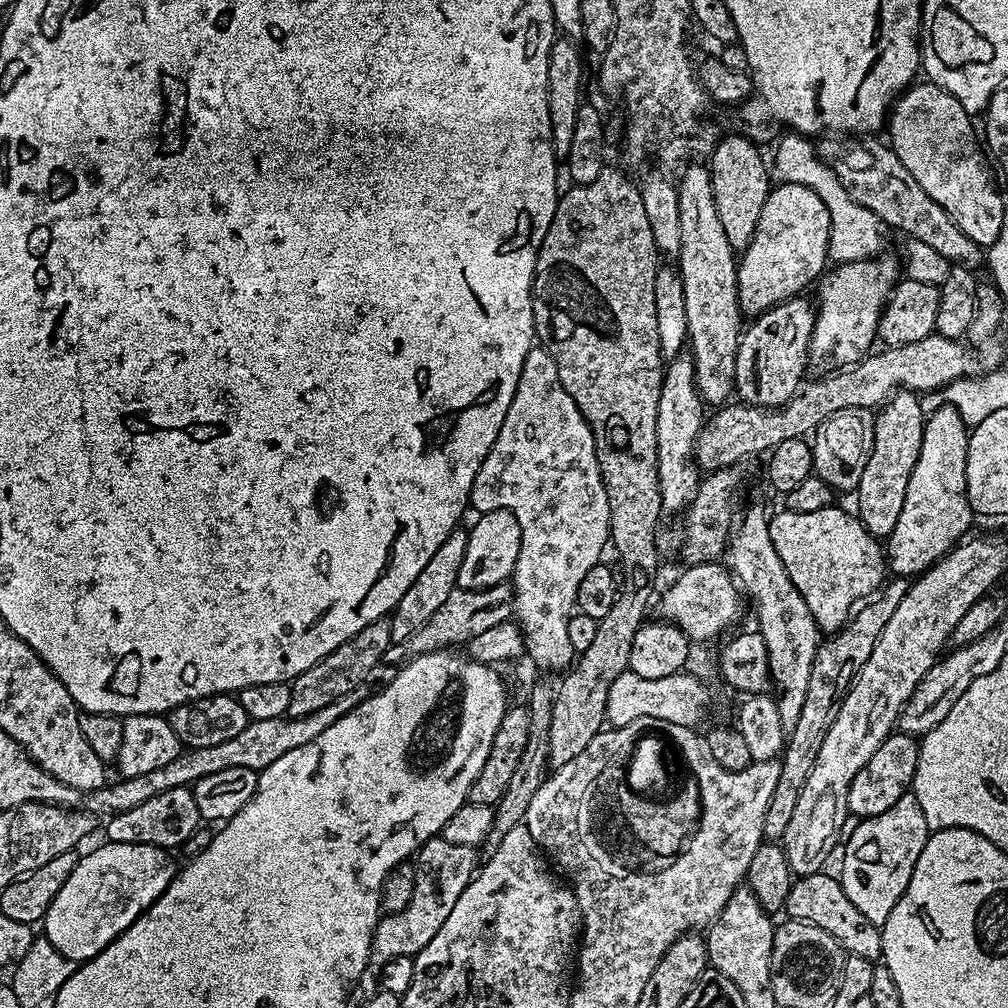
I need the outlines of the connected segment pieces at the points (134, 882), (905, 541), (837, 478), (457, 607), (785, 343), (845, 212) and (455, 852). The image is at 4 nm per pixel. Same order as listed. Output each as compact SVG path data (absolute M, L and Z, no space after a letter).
M101 843L101 848L81 855L74 866L74 874L66 880L66 886L58 890L54 902L49 906L47 914L42 921L45 939L64 957L73 962L93 960L116 940L143 912L155 902L170 886L172 877L176 875L177 865L172 865L172 860L167 851L153 844L109 844Z
M943 406L929 415L924 422L922 450L918 462L914 462L914 474L910 474L910 483L906 486L906 502L902 502L902 514L894 530L886 537L886 564L897 577L915 578L921 572L937 564L947 556L957 544L965 539L964 531L974 521L974 513L967 500L966 462L968 450L969 425L951 407Z
M847 408L830 414L816 427L811 437L812 471L833 493L855 493L862 482L862 470L870 462L870 450L874 446L874 416L867 408Z
M507 583L478 590L456 587L450 594L450 598L446 598L446 602L442 602L438 614L434 614L434 618L430 618L430 622L426 622L426 626L422 626L422 630L414 630L414 634L410 634L410 638L397 640L389 646L383 663L400 666L405 662L415 660L417 656L448 650L451 644L467 645L472 636L476 636L484 630L490 630L490 626L509 623L514 612L513 595L513 589Z
M803 295L791 296L786 302L755 317L741 335L740 345L736 347L734 392L751 408L783 409L805 379L804 366L810 362L808 346L812 341L814 304L811 299L804 299Z
M788 134L770 156L770 168L781 185L807 188L826 206L830 214L828 231L828 258L836 264L848 264L851 260L870 260L880 248L882 225L866 206L862 206L847 193L846 187L836 177L834 170L828 167L814 151L813 145L799 134Z
M440 834L433 836L430 840L423 841L419 845L414 856L416 881L414 882L413 897L410 898L410 902L401 912L381 915L376 922L376 928L372 932L372 952L368 955L368 967L364 969L358 981L358 989L360 988L364 998L371 998L377 992L377 970L386 962L390 962L390 958L398 958L399 956L415 957L417 952L421 952L428 945L430 938L434 938L434 934L438 934L438 930L442 930L442 922L446 922L446 918L450 918L450 910L454 910L454 902L458 902L462 890L472 881L473 875L477 871L478 860L476 864L476 853L478 852L475 847L454 845L444 840Z

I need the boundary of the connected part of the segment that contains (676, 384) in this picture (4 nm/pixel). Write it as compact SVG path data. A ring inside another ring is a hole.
M681 350L678 355L671 357L669 364L672 365L664 368L664 382L658 402L656 465L661 509L665 513L679 513L687 509L698 487L698 469L692 459L696 435L705 423L706 412L703 412L705 405L696 386L696 363L692 360L691 351Z

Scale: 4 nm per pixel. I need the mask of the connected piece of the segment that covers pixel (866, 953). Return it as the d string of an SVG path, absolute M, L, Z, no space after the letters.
M821 870L793 879L786 912L800 920L801 925L813 924L826 930L826 934L830 934L847 955L879 961L884 950L881 929L870 922L870 918L866 918L866 914L862 914L862 910L858 910L858 906L854 906L850 898L846 898L846 890L839 879L835 875L827 876L826 873L827 871Z

